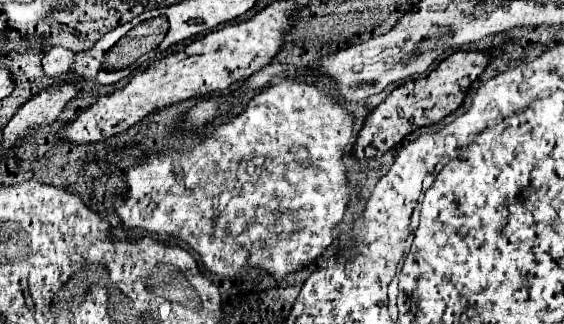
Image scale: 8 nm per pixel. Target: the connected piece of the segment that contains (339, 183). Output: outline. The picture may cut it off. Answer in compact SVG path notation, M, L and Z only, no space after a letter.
M284 80L280 84L268 86L266 90L258 92L240 116L236 116L224 126L218 126L216 132L206 142L196 146L192 152L172 154L172 156L150 154L150 158L142 158L140 164L130 168L126 174L126 190L122 194L122 200L116 202L116 212L122 218L124 228L128 230L140 228L160 240L166 240L166 236L182 240L184 244L188 244L192 250L196 250L202 256L202 262L210 272L216 272L220 276L238 276L244 272L244 268L252 266L252 268L266 270L280 282L288 272L294 272L302 268L304 264L312 262L334 242L332 228L334 224L342 222L342 216L344 216L344 210L350 198L348 188L346 188L346 166L342 164L342 154L346 152L346 144L350 142L352 124L354 124L354 118L338 102L334 102L326 90L316 88L312 84L296 82L296 80Z

